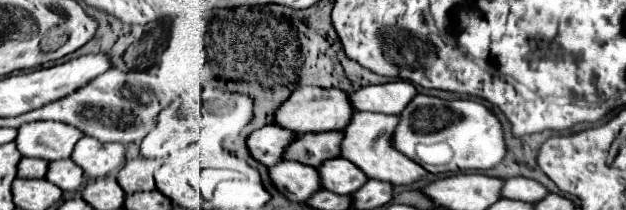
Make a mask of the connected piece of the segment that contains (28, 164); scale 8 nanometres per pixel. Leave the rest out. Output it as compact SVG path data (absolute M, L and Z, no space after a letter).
M22 159L18 163L18 177L24 177L24 179L40 179L46 175L46 161L42 159Z

